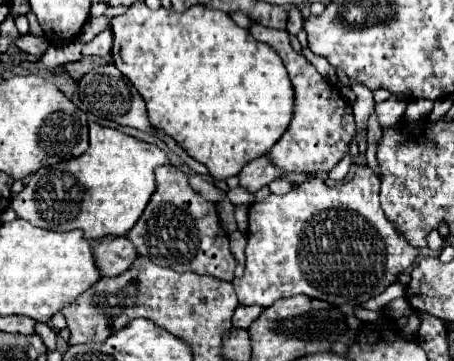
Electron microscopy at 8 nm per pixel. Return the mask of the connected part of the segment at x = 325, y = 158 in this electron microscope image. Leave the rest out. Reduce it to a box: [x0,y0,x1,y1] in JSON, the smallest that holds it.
[249,20,357,174]

